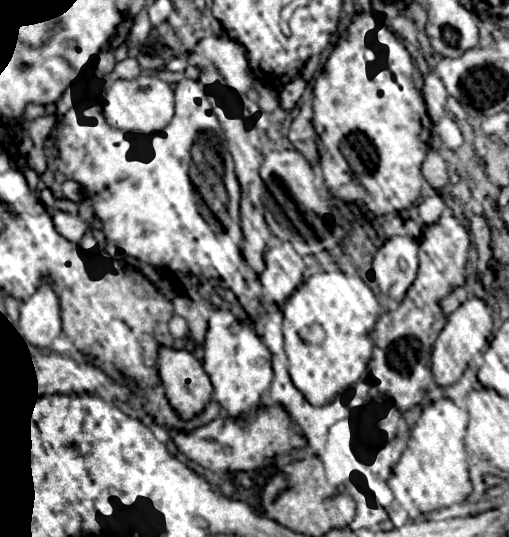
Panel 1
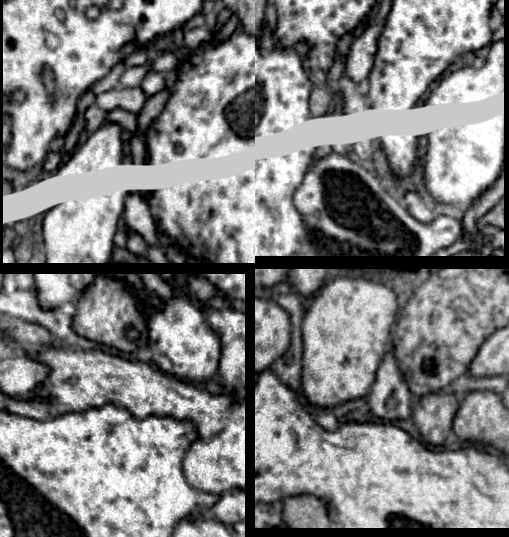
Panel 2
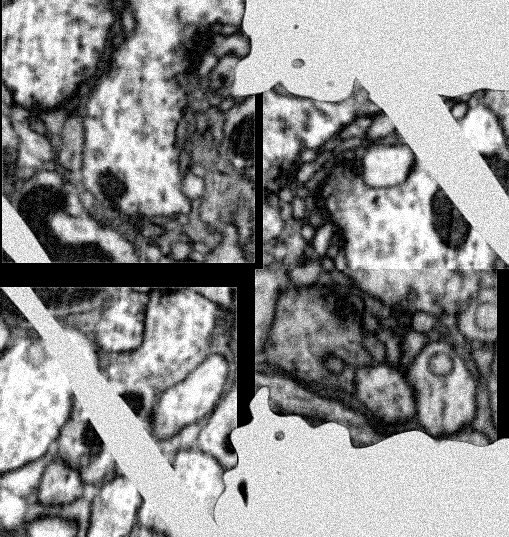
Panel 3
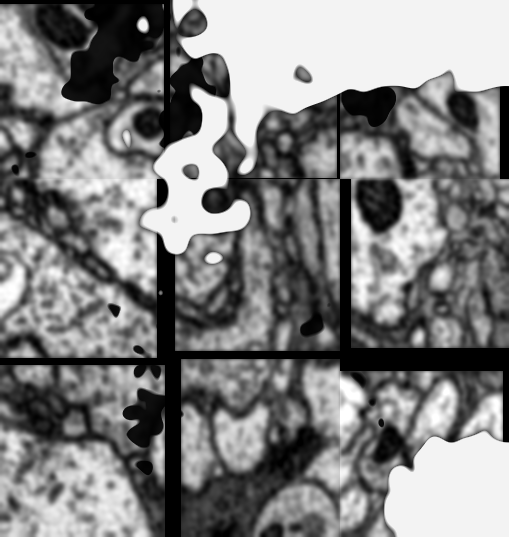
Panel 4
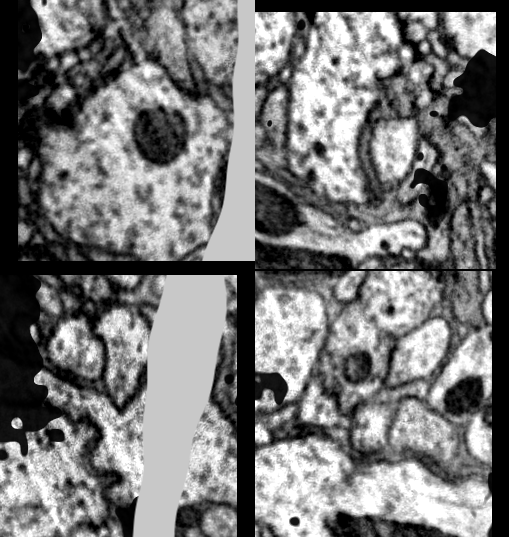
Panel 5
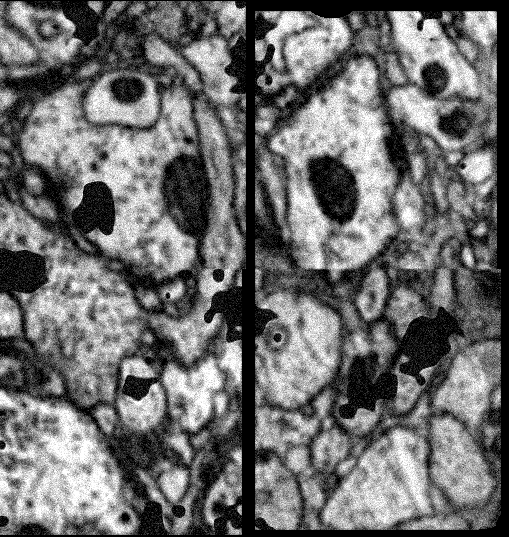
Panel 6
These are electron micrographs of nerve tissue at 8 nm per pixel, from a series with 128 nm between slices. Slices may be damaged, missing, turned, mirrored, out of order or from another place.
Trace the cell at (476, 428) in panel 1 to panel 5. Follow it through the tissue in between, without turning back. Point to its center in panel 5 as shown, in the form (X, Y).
(416, 427)

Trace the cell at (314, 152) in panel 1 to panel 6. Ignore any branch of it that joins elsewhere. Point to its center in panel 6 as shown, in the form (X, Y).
(272, 168)

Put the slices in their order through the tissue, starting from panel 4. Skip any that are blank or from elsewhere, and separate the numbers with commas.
4, 6, 1, 3, 5, 2

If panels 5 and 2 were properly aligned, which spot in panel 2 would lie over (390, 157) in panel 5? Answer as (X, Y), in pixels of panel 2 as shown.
(470, 147)

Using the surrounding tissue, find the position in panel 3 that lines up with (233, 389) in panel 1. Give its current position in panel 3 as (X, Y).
(433, 425)

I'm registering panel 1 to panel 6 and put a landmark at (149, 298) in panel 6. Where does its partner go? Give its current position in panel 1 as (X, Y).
(185, 301)

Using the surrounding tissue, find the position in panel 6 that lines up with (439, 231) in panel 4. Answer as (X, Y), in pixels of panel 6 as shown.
(392, 234)

